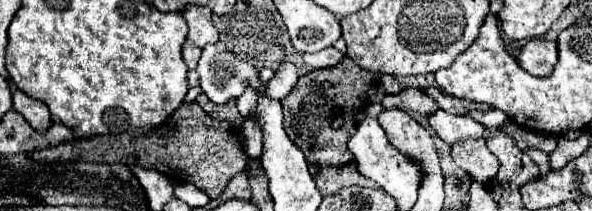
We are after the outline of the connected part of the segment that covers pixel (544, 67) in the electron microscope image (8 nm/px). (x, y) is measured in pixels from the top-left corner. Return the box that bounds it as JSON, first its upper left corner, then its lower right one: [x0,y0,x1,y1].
[516,40,558,76]

